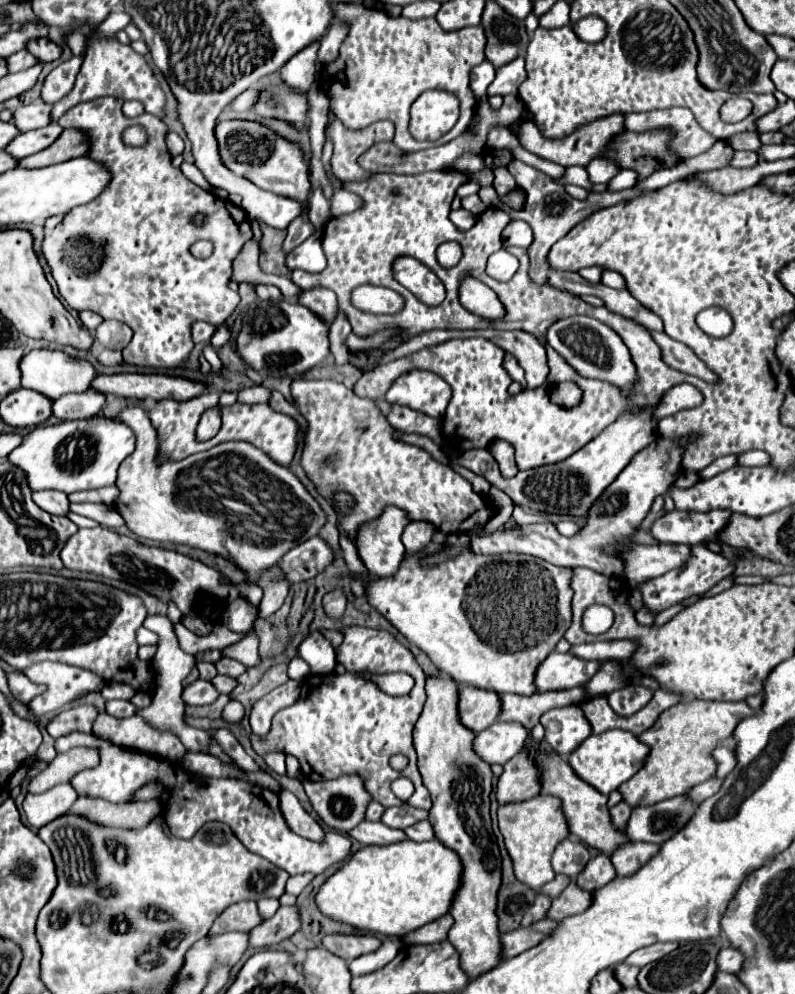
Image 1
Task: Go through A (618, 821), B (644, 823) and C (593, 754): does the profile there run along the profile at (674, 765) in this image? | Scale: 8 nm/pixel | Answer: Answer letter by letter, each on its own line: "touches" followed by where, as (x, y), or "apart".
A: touches (626, 803)
B: touches (659, 801)
C: touches (643, 763)

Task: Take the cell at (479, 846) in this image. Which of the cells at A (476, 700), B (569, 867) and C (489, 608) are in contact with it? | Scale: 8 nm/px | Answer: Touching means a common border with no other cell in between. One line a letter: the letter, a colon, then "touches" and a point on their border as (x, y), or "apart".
A: touches (458, 714)
B: apart
C: touches (451, 678)

